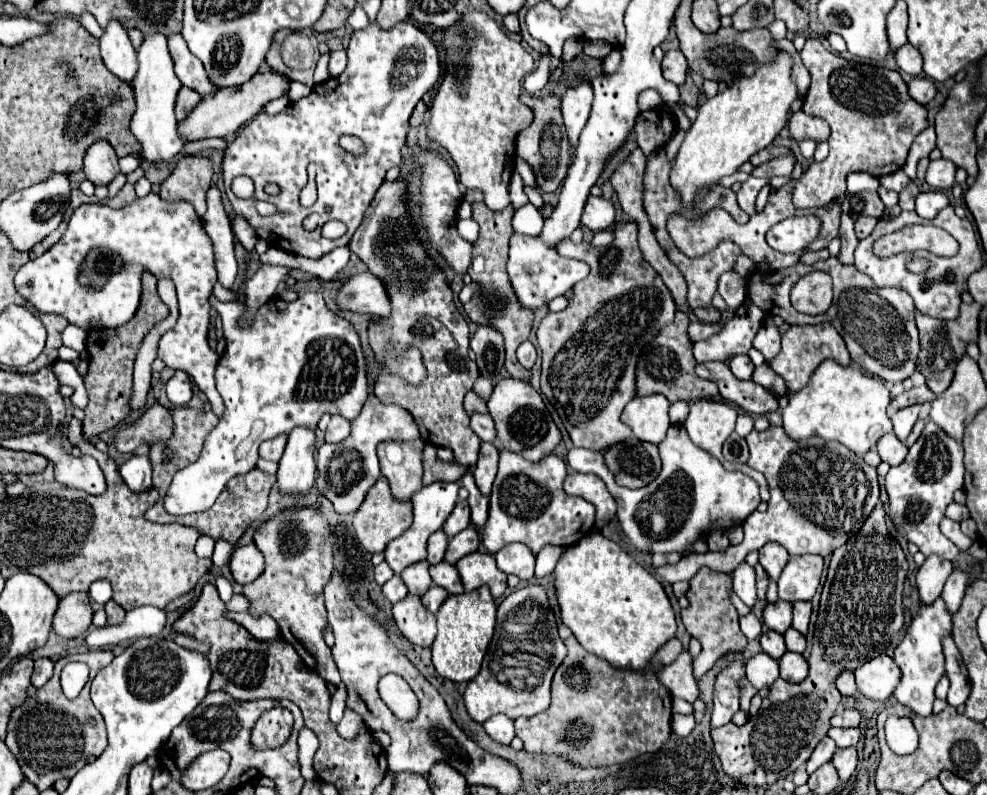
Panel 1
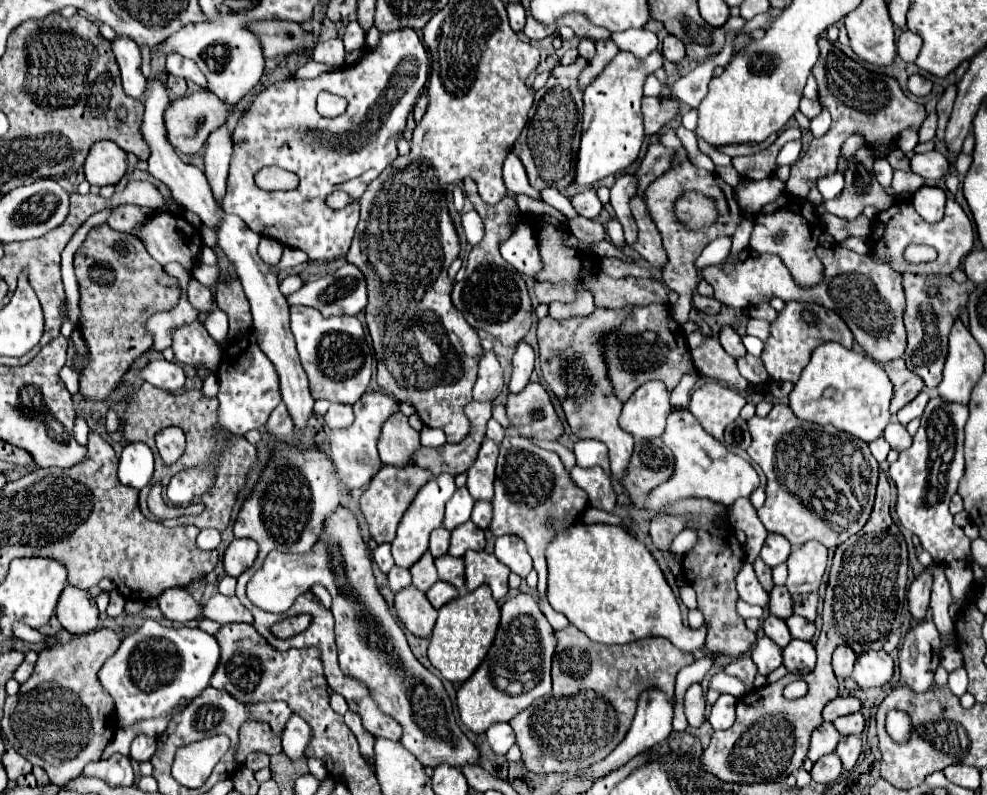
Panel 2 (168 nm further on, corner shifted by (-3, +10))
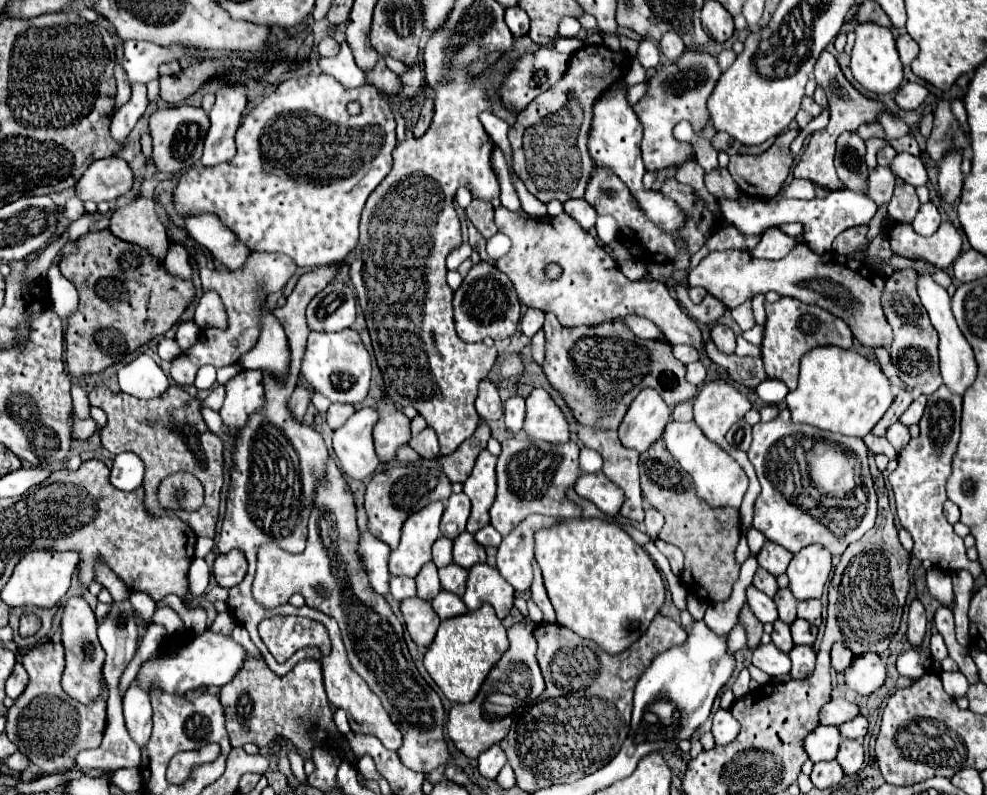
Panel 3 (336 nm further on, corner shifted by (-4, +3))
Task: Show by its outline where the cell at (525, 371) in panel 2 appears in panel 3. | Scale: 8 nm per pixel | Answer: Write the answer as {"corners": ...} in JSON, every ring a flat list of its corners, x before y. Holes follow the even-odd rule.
{"corners":[[514,395,506,401,504,405,504,419,506,419,506,429,516,435,522,431,522,423,524,423,524,415,526,415,526,409,524,409,524,397,520,395]]}

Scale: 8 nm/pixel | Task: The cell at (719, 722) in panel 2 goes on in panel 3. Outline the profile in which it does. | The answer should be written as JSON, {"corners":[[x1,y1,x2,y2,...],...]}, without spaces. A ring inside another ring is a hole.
{"corners":[[718,709,712,719,712,735,716,739,716,745,728,745,732,743,740,733,738,721,732,717,730,711]]}

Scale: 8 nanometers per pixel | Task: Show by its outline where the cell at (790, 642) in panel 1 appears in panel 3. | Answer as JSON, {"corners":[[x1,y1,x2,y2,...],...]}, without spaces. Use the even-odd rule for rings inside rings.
{"corners":[[796,619,792,623,792,639,796,645,812,645,816,641,816,633,818,633,818,627,810,625,804,619]]}

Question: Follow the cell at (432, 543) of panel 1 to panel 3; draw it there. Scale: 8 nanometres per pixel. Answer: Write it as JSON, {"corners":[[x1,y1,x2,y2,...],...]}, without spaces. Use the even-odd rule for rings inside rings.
{"corners":[[448,537,436,539,436,543,432,545,432,561,436,563,436,567,446,567,452,563,452,541]]}

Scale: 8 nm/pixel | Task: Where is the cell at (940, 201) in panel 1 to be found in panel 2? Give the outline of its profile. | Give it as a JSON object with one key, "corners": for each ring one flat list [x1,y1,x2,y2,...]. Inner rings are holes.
{"corners":[[921,186,913,196,911,202,915,210,927,220,927,222,937,222,943,218,943,208,945,208,945,190,937,186]]}

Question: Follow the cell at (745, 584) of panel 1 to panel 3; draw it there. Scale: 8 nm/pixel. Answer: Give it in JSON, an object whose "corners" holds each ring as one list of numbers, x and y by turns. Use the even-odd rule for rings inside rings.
{"corners":[[748,587,746,591,746,599,748,599,748,605,752,609,752,613,762,621,762,623,774,623,778,619,778,613,776,613,776,603,764,595,762,591,758,591,756,587]]}

